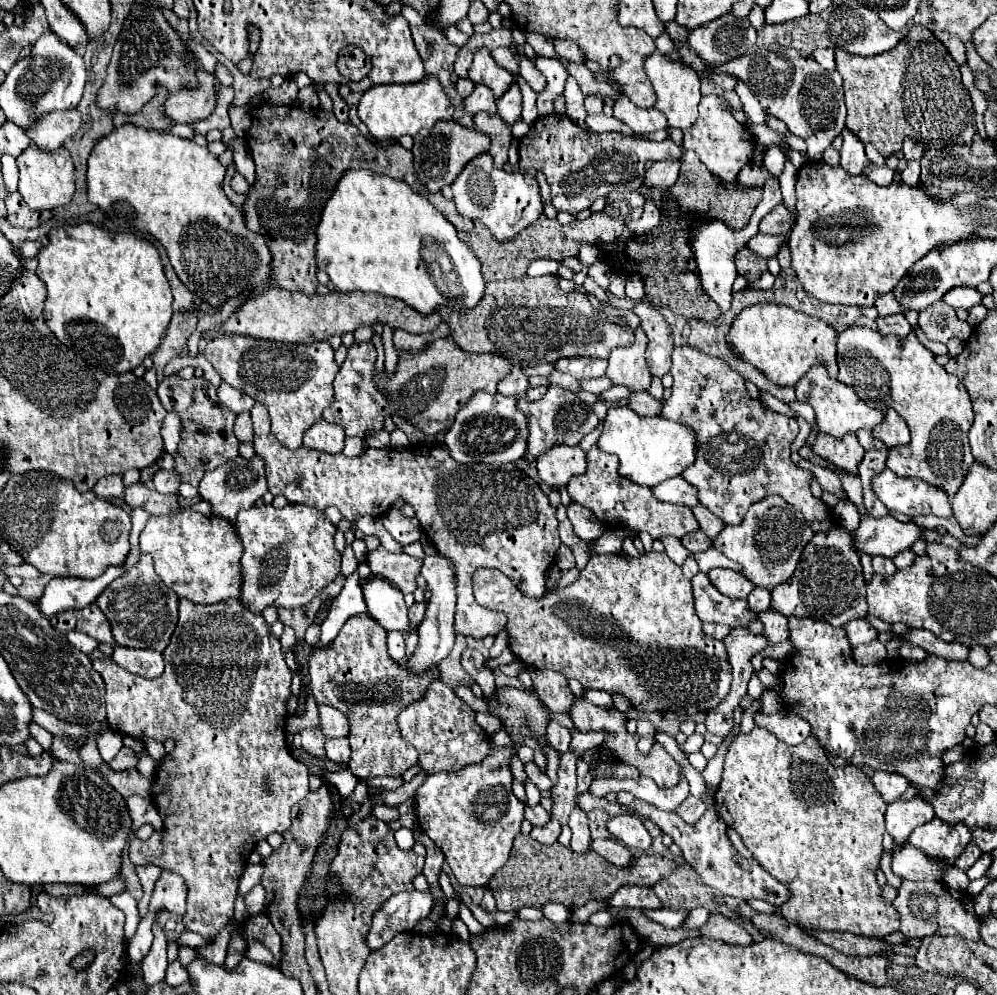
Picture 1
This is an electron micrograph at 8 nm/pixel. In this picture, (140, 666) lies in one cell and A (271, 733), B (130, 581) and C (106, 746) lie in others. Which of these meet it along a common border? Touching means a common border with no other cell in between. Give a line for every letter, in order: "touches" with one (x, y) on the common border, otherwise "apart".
A: touches (140, 675)
B: touches (140, 648)
C: apart

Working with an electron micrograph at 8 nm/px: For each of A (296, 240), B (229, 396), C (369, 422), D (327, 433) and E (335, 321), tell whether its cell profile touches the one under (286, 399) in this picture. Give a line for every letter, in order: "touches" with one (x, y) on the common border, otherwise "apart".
A: apart
B: touches (239, 389)
C: touches (332, 393)
D: touches (307, 429)
E: touches (274, 340)

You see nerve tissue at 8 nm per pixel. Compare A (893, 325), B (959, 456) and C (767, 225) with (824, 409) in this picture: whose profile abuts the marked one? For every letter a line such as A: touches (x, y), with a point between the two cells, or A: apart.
A: apart
B: touches (858, 396)
C: apart

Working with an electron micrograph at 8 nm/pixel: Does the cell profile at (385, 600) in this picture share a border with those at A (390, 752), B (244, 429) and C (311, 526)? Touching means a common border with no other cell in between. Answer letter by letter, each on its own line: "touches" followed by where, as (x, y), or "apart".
A: touches (380, 625)
B: apart
C: apart

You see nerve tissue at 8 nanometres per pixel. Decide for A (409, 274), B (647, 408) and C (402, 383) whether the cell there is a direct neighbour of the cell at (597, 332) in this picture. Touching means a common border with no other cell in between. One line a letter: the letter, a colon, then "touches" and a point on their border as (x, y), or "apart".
A: touches (467, 309)
B: apart
C: touches (480, 353)

